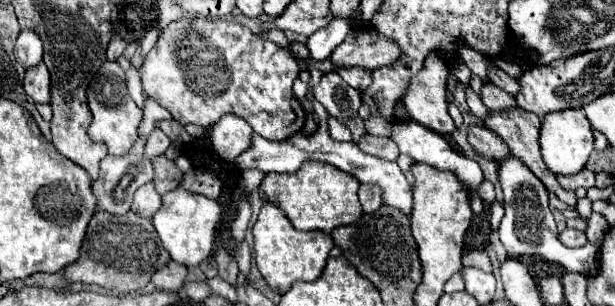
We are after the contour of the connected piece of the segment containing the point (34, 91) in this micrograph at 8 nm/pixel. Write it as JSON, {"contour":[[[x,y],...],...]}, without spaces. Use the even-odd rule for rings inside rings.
{"contour":[[[44,63],[26,71],[24,91],[34,99],[34,103],[50,103],[50,73]]]}

